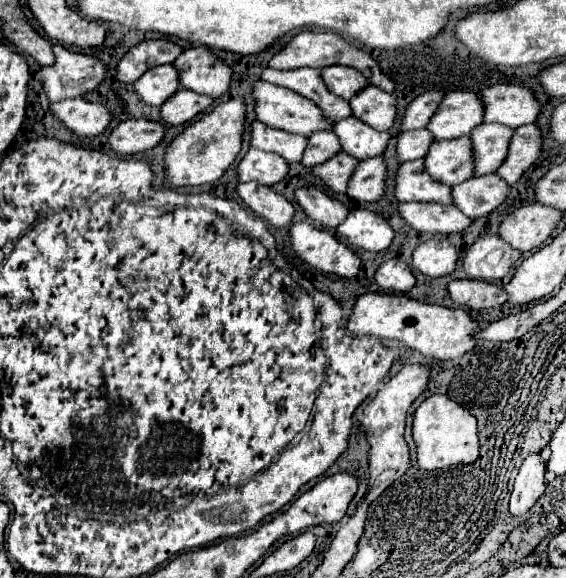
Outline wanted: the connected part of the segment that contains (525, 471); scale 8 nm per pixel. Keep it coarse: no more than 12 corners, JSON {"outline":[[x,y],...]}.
{"outline":[[540,454],[524,460],[514,480],[510,514],[524,516],[546,490]]}

